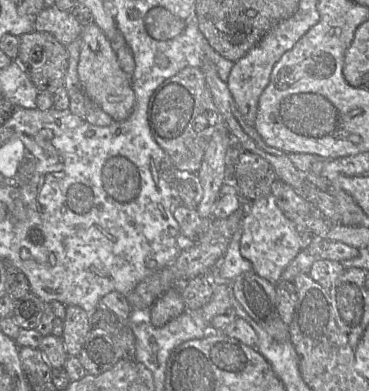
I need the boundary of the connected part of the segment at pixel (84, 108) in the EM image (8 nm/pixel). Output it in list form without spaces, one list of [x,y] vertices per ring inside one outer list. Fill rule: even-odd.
[[[81,37],[66,46],[68,52],[68,69],[65,77],[64,88],[69,99],[69,111],[95,126],[109,126],[114,120],[104,112],[100,106],[92,101],[85,93],[77,72],[80,58]]]

